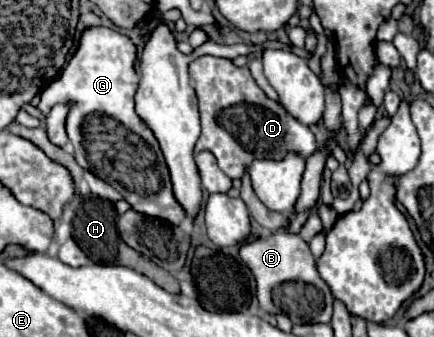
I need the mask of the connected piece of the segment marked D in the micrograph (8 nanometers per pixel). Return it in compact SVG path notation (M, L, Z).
M200 56L194 58L190 62L190 78L194 82L196 88L196 96L198 96L198 106L202 112L202 134L194 146L194 154L198 152L212 152L218 160L220 170L228 176L228 178L242 178L246 168L254 162L254 160L282 160L286 154L294 152L300 158L308 158L318 150L316 138L310 132L308 126L300 124L296 118L292 118L284 106L280 106L280 102L268 98L264 94L264 90L254 82L248 66L238 68L232 60L228 58L216 58L216 56Z

